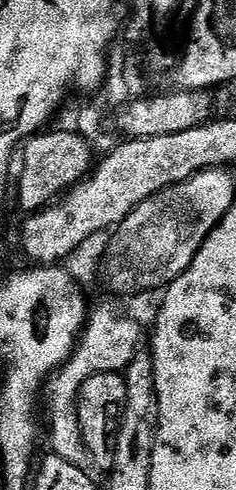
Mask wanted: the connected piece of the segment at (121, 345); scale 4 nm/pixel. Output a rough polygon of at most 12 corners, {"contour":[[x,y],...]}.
{"contour":[[90,312],[71,358],[46,382],[50,452],[94,474],[79,388],[140,352],[139,325]]}

